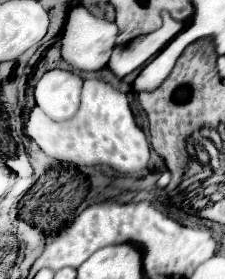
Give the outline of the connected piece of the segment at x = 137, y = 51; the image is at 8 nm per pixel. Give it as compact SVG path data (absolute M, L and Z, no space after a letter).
M170 17L164 19L164 25L148 35L140 35L132 39L126 45L118 45L112 51L112 57L108 61L108 69L118 77L124 79L128 73L142 67L150 57L154 57L168 41L172 41L180 31L184 23L174 21Z

